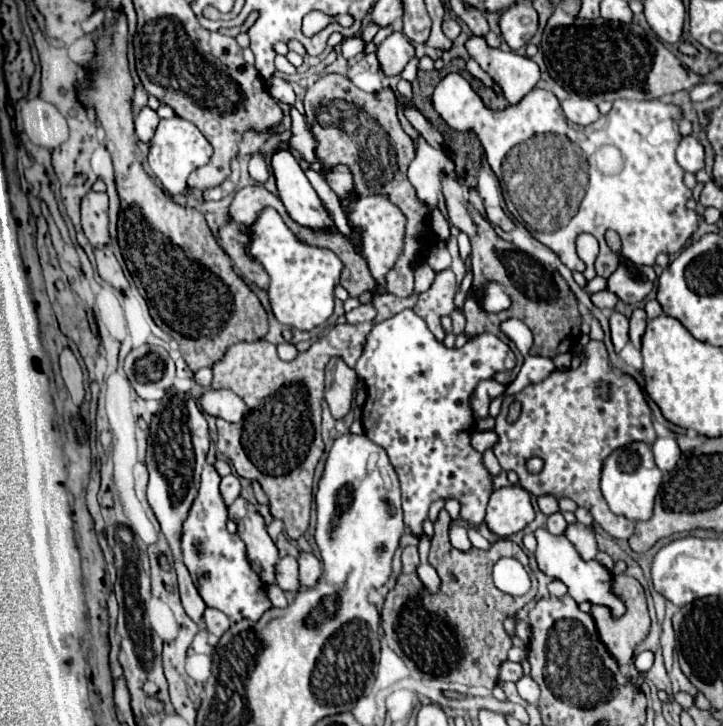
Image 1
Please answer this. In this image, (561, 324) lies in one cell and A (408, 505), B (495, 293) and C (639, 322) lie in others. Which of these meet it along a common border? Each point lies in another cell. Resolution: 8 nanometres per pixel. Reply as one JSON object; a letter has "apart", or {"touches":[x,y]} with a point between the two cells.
{"A":{"touches":[480,333]},"B":{"touches":[503,290]},"C":"apart"}

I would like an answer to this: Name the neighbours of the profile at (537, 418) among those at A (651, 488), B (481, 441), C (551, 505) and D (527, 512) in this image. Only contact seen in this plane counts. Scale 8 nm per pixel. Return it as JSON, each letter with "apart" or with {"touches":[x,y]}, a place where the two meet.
{"A":{"touches":[600,480]},"B":{"touches":[496,437]},"C":{"touches":[550,495]},"D":{"touches":[524,488]}}

